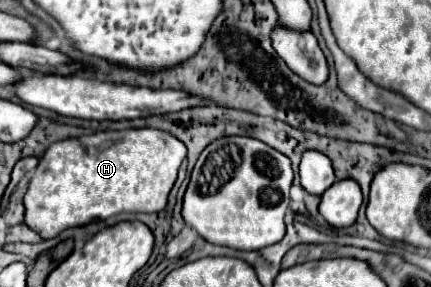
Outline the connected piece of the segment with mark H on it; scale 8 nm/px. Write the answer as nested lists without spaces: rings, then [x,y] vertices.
[[[153,128],[95,132],[55,142],[39,160],[25,194],[25,224],[49,240],[65,228],[121,212],[161,212],[185,156],[187,146],[179,138]]]

